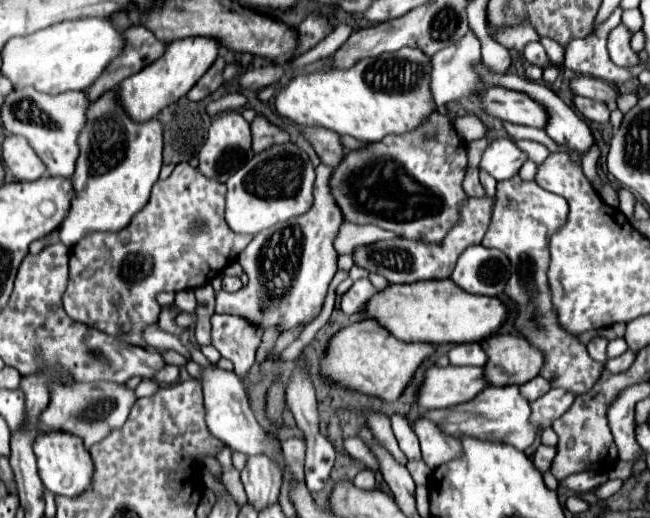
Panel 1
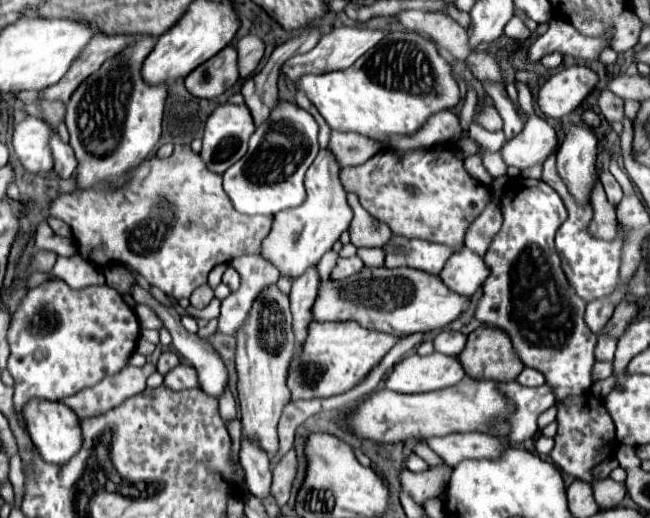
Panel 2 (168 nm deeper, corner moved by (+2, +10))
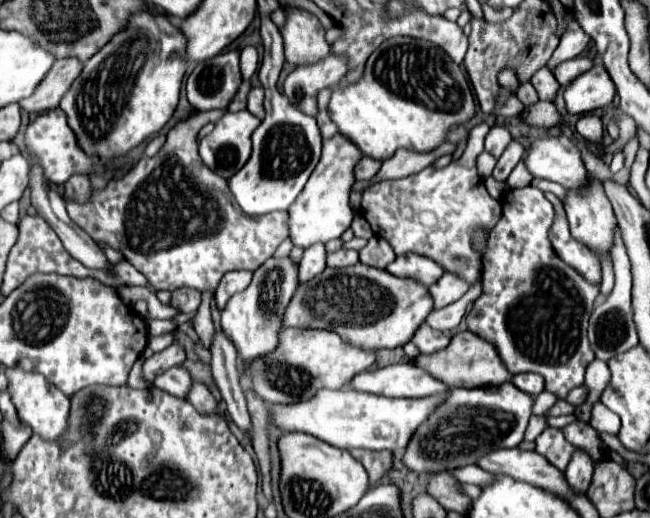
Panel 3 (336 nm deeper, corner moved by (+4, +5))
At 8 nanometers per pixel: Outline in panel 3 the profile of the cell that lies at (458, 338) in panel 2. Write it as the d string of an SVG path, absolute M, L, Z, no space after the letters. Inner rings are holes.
M426 321L418 327L418 331L412 337L412 343L420 349L420 353L434 353L438 349L444 349L450 343L450 337L442 331L432 329Z

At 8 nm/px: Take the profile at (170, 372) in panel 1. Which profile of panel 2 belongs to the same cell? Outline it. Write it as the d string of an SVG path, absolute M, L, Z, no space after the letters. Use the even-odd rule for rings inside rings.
M178 364L176 368L172 368L166 376L164 376L164 384L168 388L174 390L182 390L182 388L196 388L196 372L192 370L192 366L188 364Z

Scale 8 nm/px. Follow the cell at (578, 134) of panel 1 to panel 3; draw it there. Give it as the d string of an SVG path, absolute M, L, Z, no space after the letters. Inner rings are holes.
M590 177L590 187L586 187L586 191L582 193L574 193L568 191L568 199L566 199L566 215L570 221L570 233L574 235L576 241L584 243L590 251L594 251L594 255L598 259L610 255L612 245L614 245L614 231L616 231L616 217L612 211L610 201L604 195L602 183L596 181L594 177Z

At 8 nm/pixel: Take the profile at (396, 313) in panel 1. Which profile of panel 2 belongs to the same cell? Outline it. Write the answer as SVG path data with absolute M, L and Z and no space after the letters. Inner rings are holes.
M364 268L360 274L354 274L344 282L322 282L312 310L314 320L320 322L354 320L360 322L364 328L410 336L416 332L442 330L450 322L458 320L466 312L468 304L468 296L452 292L434 274L414 268Z

